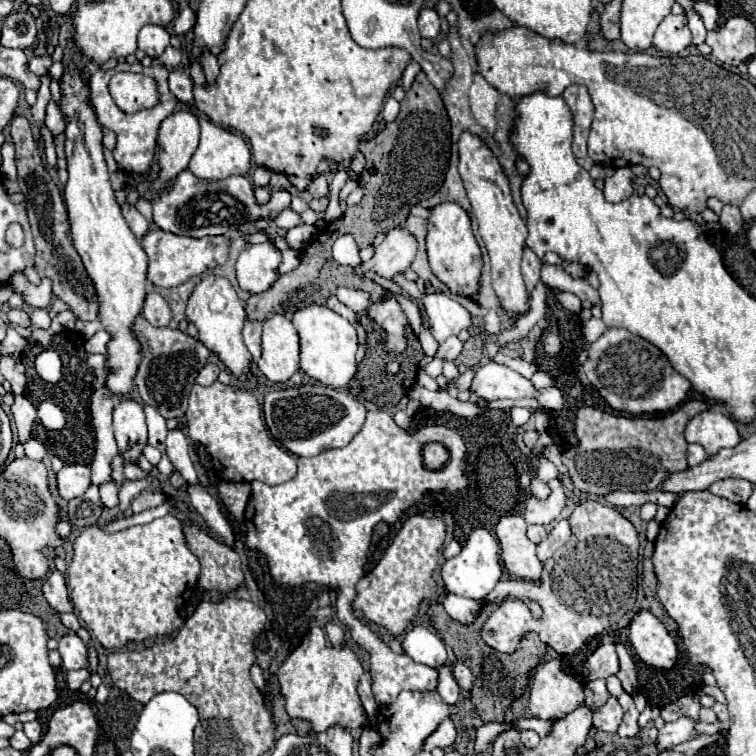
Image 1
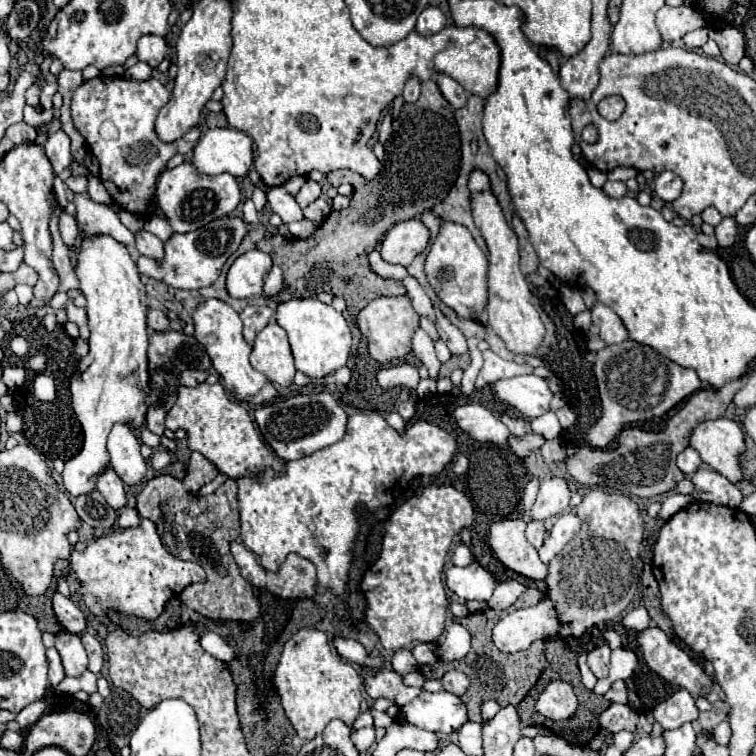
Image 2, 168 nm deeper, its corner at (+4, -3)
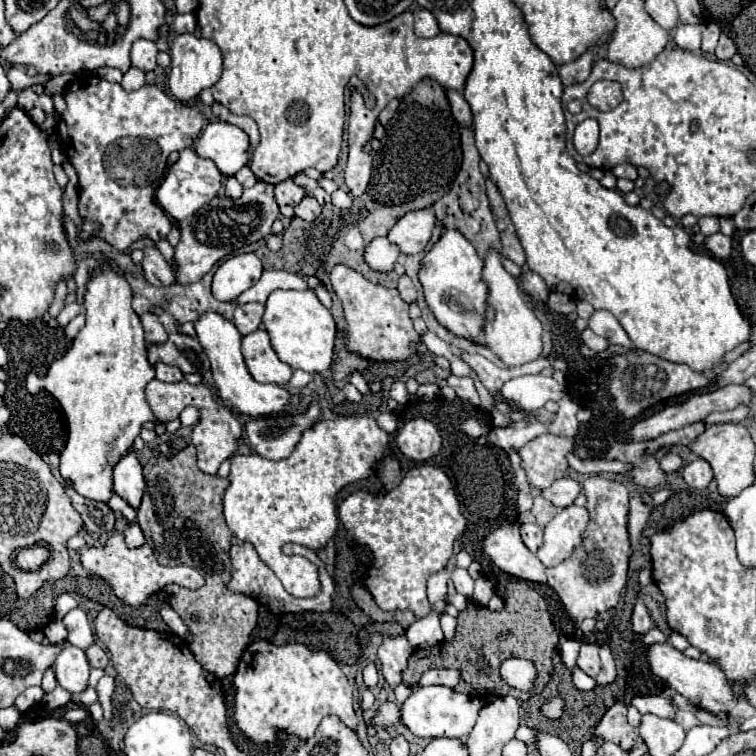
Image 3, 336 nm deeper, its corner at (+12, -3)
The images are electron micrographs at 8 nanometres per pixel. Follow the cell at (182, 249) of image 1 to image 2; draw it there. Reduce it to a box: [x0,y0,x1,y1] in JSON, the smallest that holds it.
[138,216,248,290]

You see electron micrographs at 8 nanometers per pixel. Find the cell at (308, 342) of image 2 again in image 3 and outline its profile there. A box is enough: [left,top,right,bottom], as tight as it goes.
[262,290,336,374]

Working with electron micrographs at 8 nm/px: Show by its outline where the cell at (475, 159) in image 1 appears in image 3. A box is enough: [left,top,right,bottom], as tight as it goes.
[482,250,542,366]

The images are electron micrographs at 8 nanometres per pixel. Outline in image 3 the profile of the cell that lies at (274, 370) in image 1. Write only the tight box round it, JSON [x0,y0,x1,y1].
[242,328,292,386]

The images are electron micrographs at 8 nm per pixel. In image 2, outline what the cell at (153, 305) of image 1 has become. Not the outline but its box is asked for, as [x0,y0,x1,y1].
[148,310,168,332]

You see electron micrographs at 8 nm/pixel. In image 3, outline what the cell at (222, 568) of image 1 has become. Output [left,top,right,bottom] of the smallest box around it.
[136,444,258,678]

